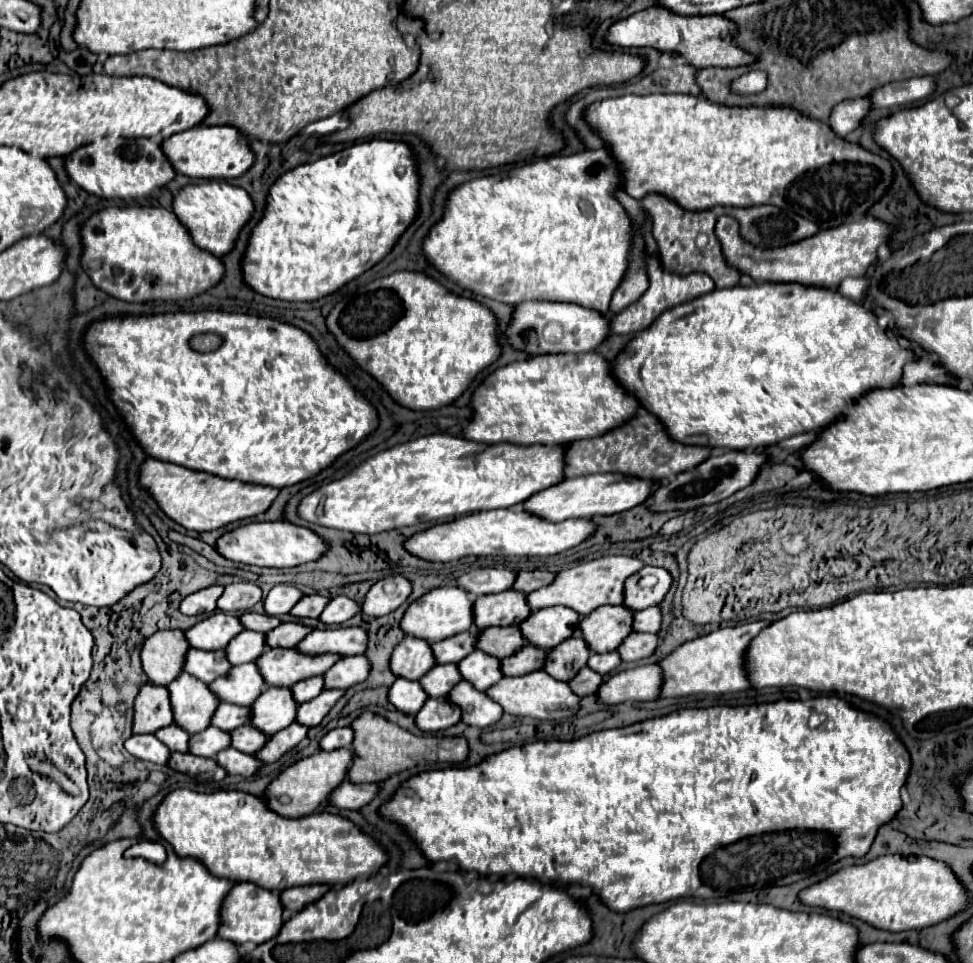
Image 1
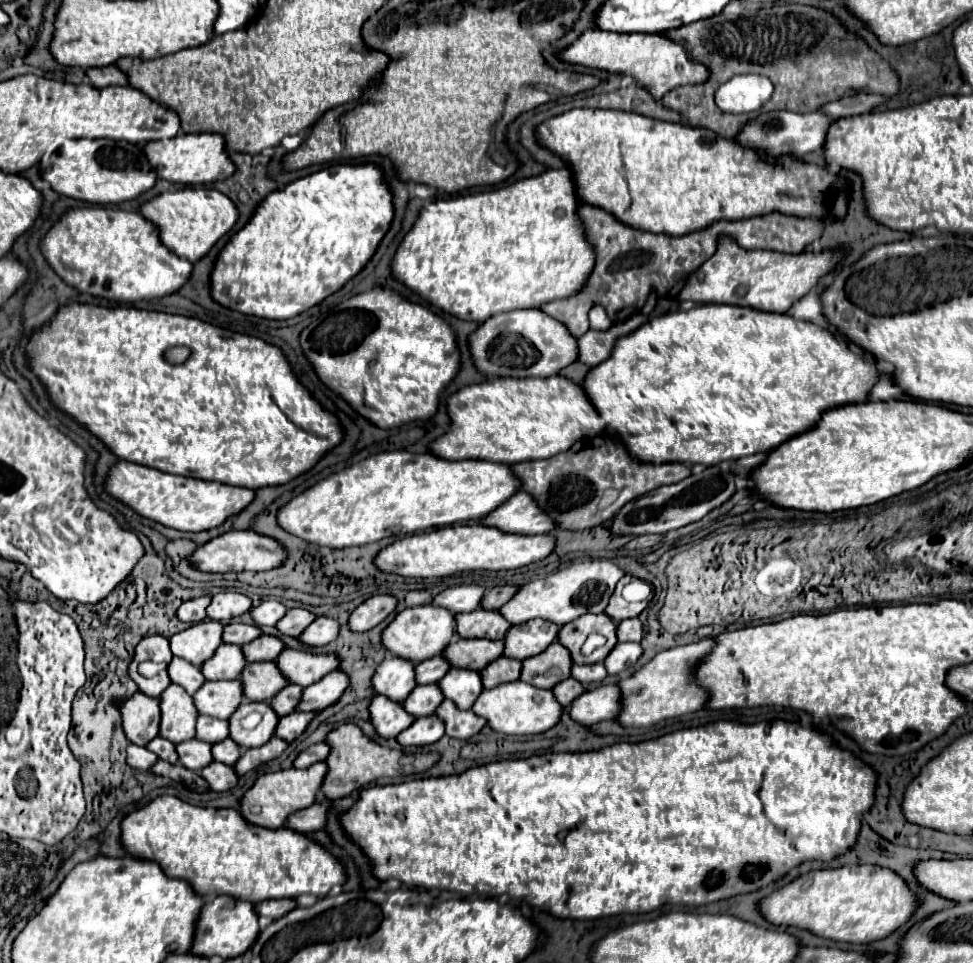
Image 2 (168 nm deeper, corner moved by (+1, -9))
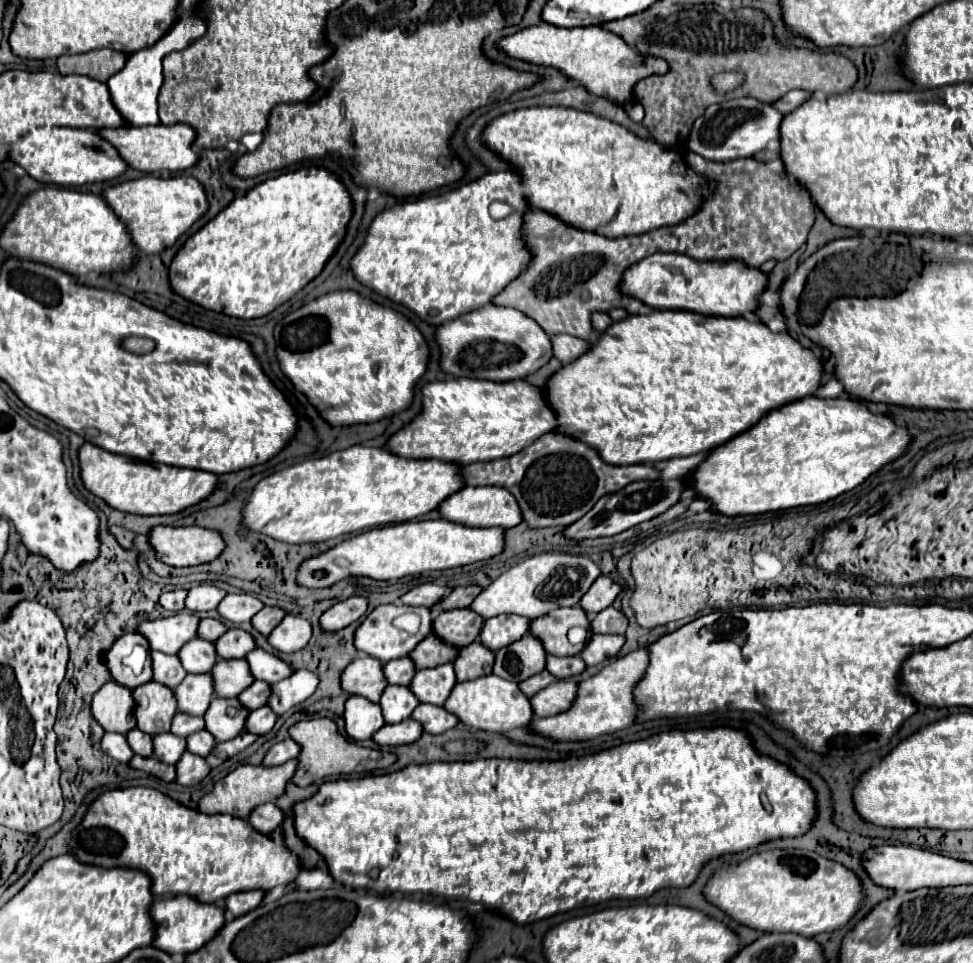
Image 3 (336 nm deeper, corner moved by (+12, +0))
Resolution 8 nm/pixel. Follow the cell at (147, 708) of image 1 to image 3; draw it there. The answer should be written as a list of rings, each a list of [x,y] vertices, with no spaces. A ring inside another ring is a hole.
[[[107,682],[93,696],[91,714],[105,732],[127,734],[135,728],[135,702],[129,688],[123,688],[117,682]]]

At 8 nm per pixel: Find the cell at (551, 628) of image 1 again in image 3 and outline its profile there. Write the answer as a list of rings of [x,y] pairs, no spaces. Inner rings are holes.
[[[499,614],[495,618],[485,620],[483,628],[481,628],[481,642],[489,648],[489,650],[499,650],[511,642],[515,642],[517,638],[521,638],[523,634],[529,632],[529,624],[531,620],[523,618],[523,616],[513,616],[513,614]]]

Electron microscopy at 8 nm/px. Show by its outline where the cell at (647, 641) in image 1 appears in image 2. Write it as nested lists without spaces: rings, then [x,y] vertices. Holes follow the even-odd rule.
[[[618,643],[604,661],[608,675],[618,675],[620,671],[636,665],[640,655],[642,655],[640,643]]]

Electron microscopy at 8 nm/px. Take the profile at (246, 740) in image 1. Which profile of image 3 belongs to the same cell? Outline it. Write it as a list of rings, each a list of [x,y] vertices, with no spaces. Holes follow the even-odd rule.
[[[199,730],[191,736],[187,736],[187,750],[201,758],[205,758],[213,746],[215,746],[215,738],[207,730]]]

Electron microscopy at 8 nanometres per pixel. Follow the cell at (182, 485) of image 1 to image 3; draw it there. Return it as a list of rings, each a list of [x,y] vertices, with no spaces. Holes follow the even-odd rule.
[[[83,442],[83,446],[79,448],[79,466],[81,466],[81,480],[89,492],[105,500],[111,508],[131,514],[151,516],[151,514],[181,512],[207,498],[217,484],[217,476],[211,472],[141,462],[127,456],[111,454],[107,450],[101,450],[99,446],[93,446],[91,442]]]

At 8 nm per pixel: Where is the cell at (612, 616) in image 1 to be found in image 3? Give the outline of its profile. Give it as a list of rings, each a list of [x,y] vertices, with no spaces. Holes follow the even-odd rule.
[[[559,608],[551,614],[535,618],[529,626],[529,632],[541,640],[547,648],[547,654],[553,656],[575,656],[583,650],[583,644],[569,644],[567,630],[573,626],[587,628],[589,620],[583,610],[577,608]]]

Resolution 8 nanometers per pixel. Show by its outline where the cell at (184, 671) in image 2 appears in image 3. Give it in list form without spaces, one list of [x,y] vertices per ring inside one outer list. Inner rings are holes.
[[[151,652],[151,662],[153,662],[153,680],[161,682],[167,688],[177,688],[179,682],[185,678],[185,670],[179,664],[177,656],[167,656],[163,652]]]

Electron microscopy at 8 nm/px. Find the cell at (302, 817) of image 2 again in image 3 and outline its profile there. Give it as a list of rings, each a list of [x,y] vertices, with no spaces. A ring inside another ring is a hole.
[[[263,804],[251,812],[251,818],[247,822],[251,822],[251,826],[255,826],[255,830],[269,834],[283,822],[283,812],[275,804]]]

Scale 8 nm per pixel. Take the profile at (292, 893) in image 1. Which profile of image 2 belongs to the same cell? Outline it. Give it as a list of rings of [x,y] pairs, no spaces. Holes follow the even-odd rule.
[[[274,899],[274,901],[266,901],[266,903],[258,903],[256,905],[256,913],[260,917],[260,927],[268,927],[272,921],[282,919],[282,915],[290,913],[296,905],[294,899]]]

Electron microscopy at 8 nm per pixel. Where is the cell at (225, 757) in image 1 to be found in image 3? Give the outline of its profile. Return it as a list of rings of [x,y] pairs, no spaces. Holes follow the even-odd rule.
[[[191,752],[183,754],[183,758],[175,764],[175,770],[177,770],[175,782],[183,786],[193,786],[195,782],[201,782],[209,774],[207,762],[201,756],[195,756]]]

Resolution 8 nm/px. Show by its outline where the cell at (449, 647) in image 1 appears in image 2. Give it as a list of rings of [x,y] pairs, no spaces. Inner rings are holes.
[[[436,655],[434,659],[426,659],[426,663],[416,665],[416,681],[420,685],[438,683],[438,679],[442,679],[448,671],[450,671],[450,663],[446,661],[446,657]]]

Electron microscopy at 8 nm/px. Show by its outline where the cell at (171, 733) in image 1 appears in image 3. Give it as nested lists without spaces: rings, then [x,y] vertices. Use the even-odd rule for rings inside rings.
[[[133,728],[127,732],[127,744],[131,746],[131,750],[139,756],[153,756],[153,744],[151,744],[151,736],[141,732],[139,728]]]

